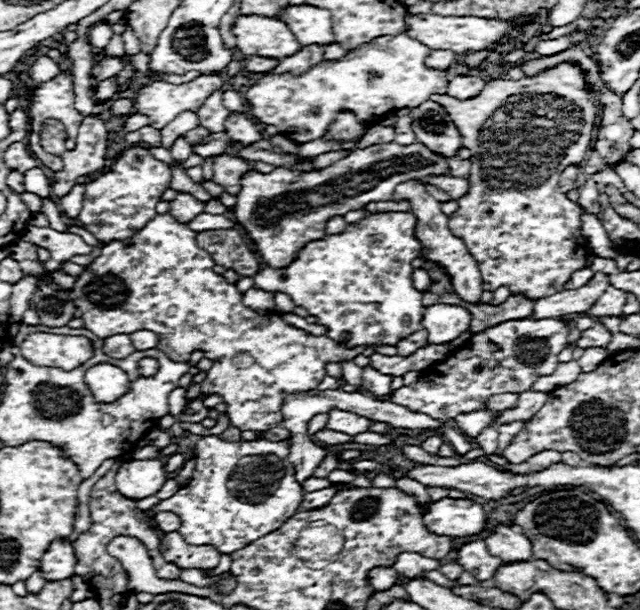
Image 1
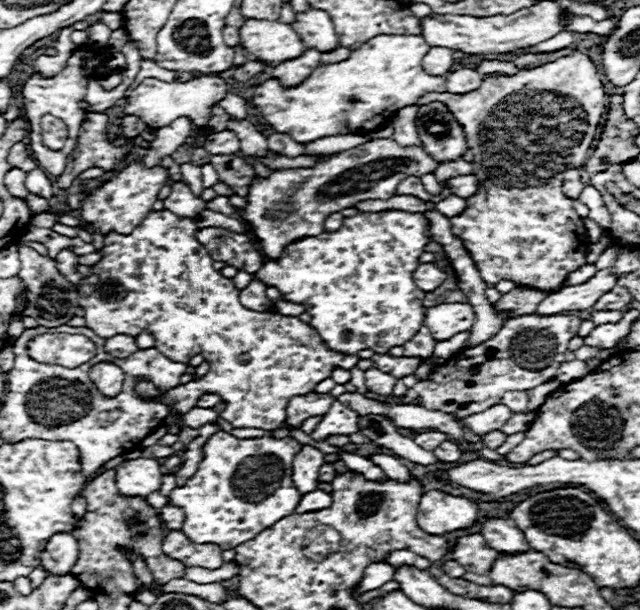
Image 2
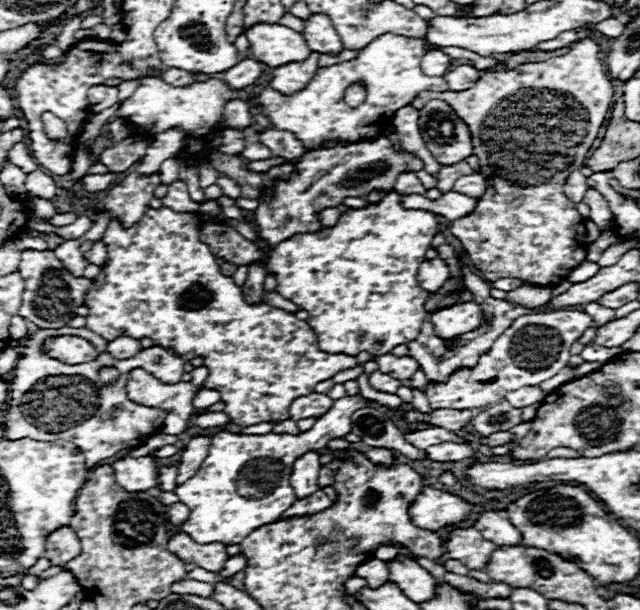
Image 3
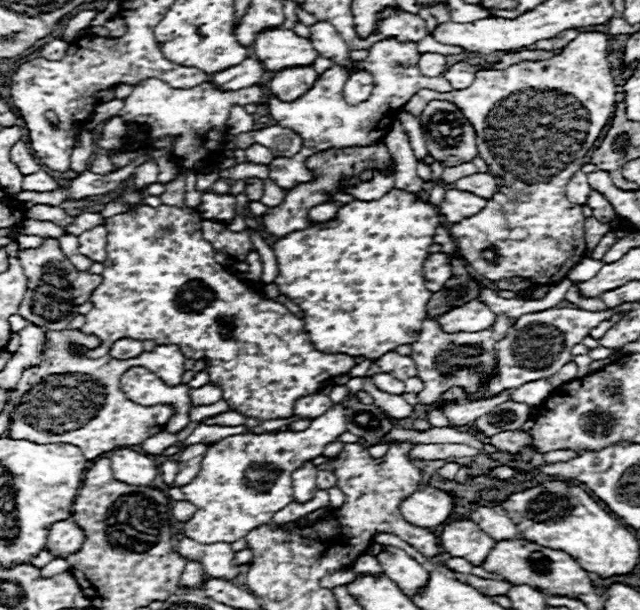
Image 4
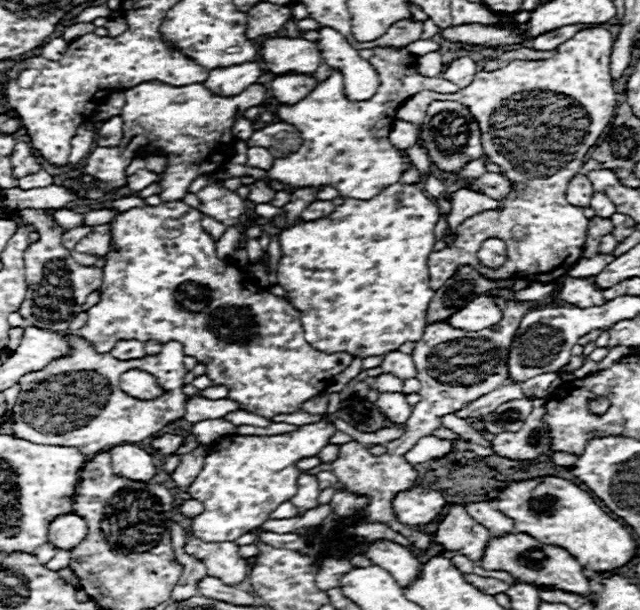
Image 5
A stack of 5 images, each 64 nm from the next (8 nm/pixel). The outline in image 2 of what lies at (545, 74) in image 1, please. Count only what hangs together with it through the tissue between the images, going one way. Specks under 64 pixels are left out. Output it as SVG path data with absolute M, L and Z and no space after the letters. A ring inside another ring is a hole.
M578 50L570 56L536 66L532 70L520 68L512 76L490 74L482 80L482 86L470 94L424 94L416 106L434 100L444 102L454 118L464 126L466 142L470 148L486 146L486 158L476 158L476 166L480 166L476 174L492 178L502 176L502 180L480 182L480 190L468 198L466 210L450 220L452 234L462 240L480 270L482 280L486 280L488 286L494 286L500 280L514 280L518 286L556 292L570 272L586 264L588 252L586 228L582 218L572 208L572 200L562 192L562 174L570 168L584 166L596 136L596 128L608 108L604 82L600 80L588 50ZM518 92L536 92L536 96L518 96ZM548 92L558 92L560 96L572 100L548 100Z

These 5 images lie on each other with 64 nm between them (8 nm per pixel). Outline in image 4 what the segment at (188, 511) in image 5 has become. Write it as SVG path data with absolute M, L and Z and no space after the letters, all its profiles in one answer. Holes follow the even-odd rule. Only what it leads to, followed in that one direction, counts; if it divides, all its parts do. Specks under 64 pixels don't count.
M176 502L174 506L172 506L172 514L176 516L176 520L180 520L180 522L186 522L188 518L192 518L192 514L194 514L194 510L196 510L196 506L194 504L190 504L190 502Z

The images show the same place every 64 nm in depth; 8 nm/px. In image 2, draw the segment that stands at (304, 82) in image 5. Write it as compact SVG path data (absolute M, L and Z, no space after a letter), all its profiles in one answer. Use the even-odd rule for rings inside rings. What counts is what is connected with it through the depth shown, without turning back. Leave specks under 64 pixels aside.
M308 48L300 58L286 60L272 68L272 76L282 82L282 86L296 86L298 82L304 82L312 72L314 66L320 64L320 54L316 48Z

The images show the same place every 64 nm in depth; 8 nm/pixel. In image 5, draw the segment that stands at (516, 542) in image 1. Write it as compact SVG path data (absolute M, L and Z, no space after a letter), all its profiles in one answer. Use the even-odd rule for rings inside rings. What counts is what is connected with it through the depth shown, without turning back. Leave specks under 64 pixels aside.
M478 500L478 502L468 502L464 504L466 512L480 522L482 526L486 526L490 530L492 536L502 536L504 532L512 532L514 530L514 522L510 518L506 518L494 502L486 502L486 500Z

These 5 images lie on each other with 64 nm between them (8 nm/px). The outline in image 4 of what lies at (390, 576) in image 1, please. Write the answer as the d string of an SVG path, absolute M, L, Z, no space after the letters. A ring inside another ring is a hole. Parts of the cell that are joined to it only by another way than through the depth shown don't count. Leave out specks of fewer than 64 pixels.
M362 554L358 558L358 562L354 562L354 568L352 568L356 574L358 572L368 572L368 574L382 574L382 566L376 562L374 556L368 556L368 554Z

